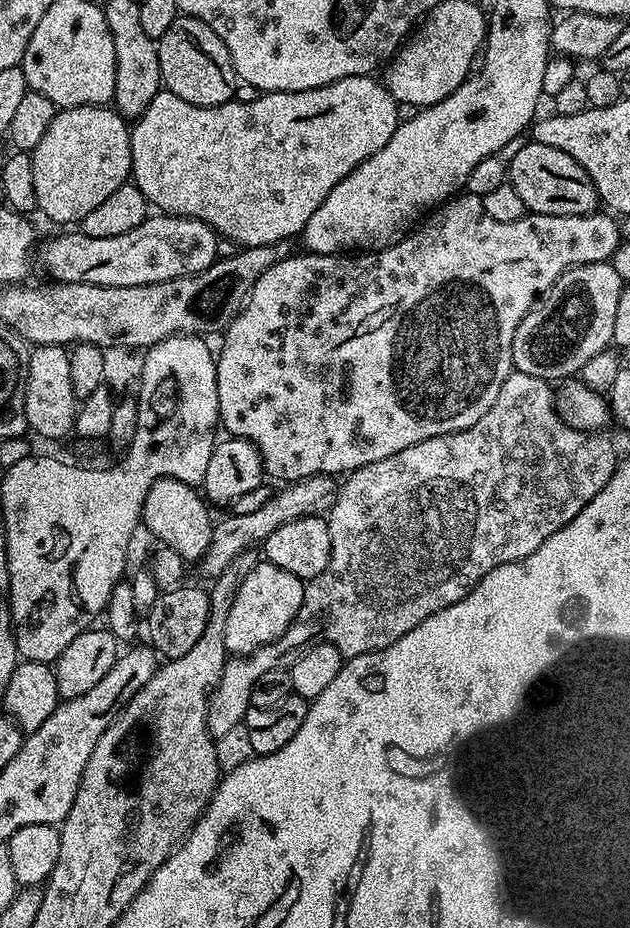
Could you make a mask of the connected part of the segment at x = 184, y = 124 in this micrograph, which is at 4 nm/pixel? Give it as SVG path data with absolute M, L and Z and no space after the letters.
M372 74L342 78L338 82L330 82L326 86L318 86L301 92L265 92L255 98L257 100L244 100L241 104L229 102L203 108L178 98L178 94L161 90L152 99L150 106L146 106L144 113L135 117L130 128L132 134L130 180L138 190L142 190L149 205L169 216L185 216L206 222L216 231L217 237L224 239L225 236L226 239L233 240L241 249L283 244L291 241L293 239L291 236L299 237L304 231L306 222L310 222L310 217L314 215L314 210L318 210L318 206L322 206L322 202L326 202L326 194L330 194L330 190L334 190L334 186L338 186L338 182L342 182L342 178L346 178L346 174L353 172L362 161L370 158L378 150L382 150L382 146L386 146L386 142L390 142L390 134L394 134L398 123L396 100L388 93L383 83Z

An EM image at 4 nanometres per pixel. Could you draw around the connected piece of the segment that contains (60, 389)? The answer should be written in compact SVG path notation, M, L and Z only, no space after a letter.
M42 344L31 349L32 357L26 360L26 375L22 380L22 411L29 429L48 440L60 440L73 431L73 420L76 417L78 401L74 394L74 382L70 382L69 349L59 344Z

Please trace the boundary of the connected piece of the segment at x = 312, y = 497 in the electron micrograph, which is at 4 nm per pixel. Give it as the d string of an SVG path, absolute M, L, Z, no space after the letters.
M331 475L307 476L305 480L285 483L281 487L284 488L281 492L273 491L266 506L258 506L258 510L254 510L251 514L241 516L228 514L225 515L225 520L217 519L212 526L208 552L202 561L202 567L208 578L215 578L218 574L222 574L222 570L226 570L226 566L230 566L230 562L234 562L238 554L263 545L264 540L270 538L270 534L274 534L274 530L278 530L280 526L286 526L286 522L294 522L294 518L303 516L319 516L327 513L338 495L337 481L332 480L335 479Z

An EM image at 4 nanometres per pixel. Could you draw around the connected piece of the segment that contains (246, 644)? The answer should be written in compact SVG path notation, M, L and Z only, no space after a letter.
M257 562L254 570L246 574L246 582L238 589L238 598L234 598L234 606L230 606L230 615L226 618L226 650L233 657L251 656L258 649L273 644L296 621L298 610L304 601L305 581L299 580L294 574L282 570L267 562Z

